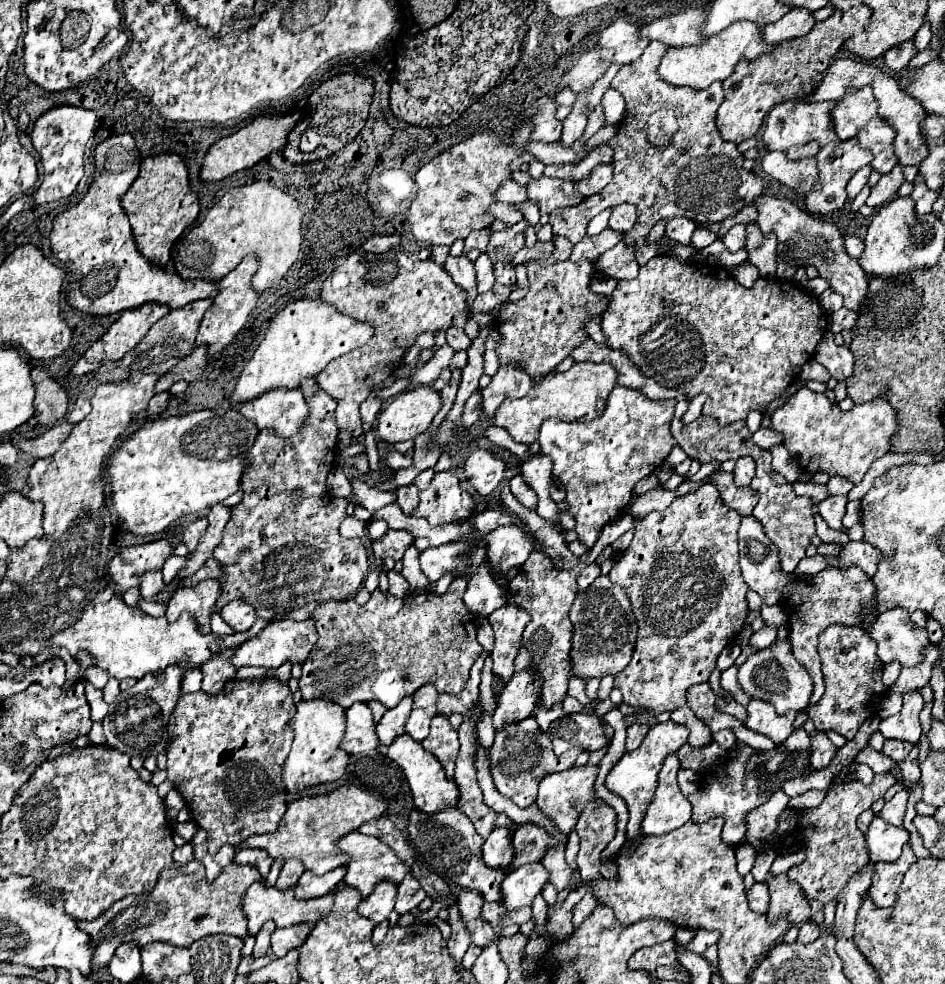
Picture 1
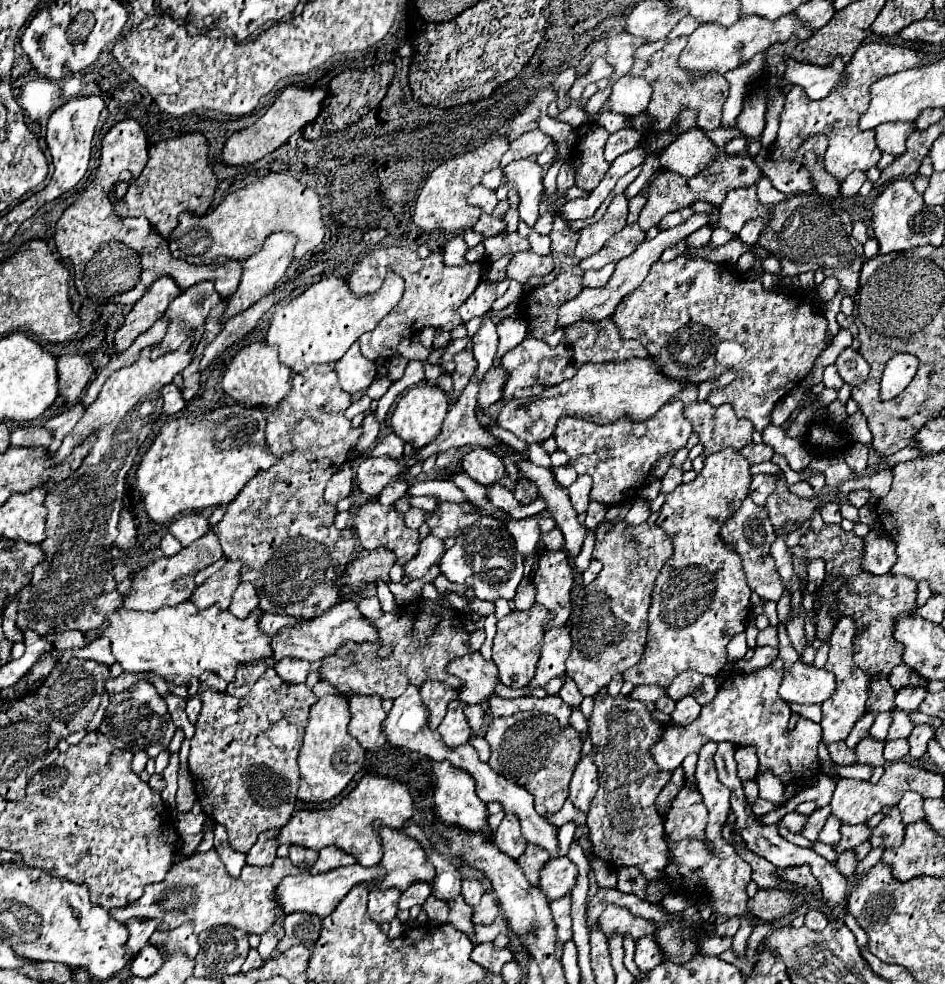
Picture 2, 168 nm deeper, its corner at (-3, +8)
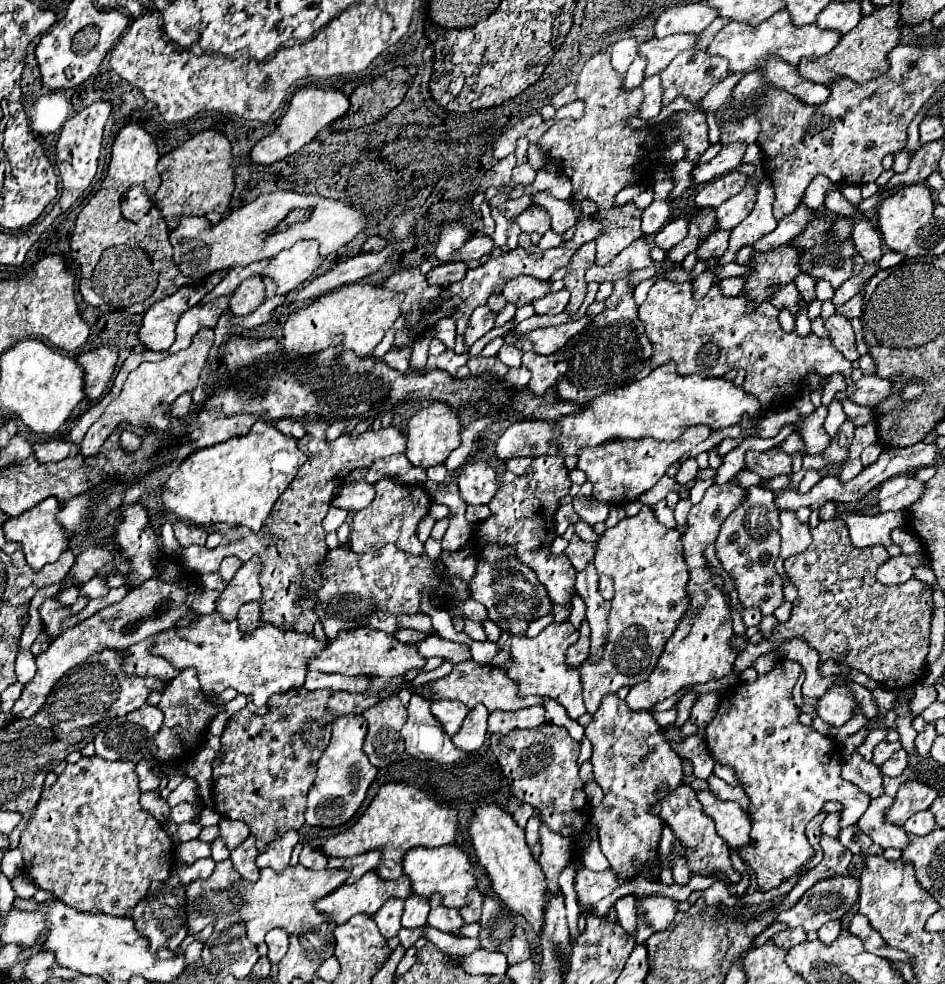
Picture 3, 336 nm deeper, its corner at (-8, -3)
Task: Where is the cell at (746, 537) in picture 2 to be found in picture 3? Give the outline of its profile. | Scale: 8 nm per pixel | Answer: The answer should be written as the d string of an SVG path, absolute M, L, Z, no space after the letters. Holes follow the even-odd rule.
M749 487L745 491L745 501L725 519L715 541L717 559L735 581L735 591L741 607L755 607L763 615L773 615L773 611L783 603L781 579L773 567L779 559L779 513L781 511L775 503L773 491L763 487Z

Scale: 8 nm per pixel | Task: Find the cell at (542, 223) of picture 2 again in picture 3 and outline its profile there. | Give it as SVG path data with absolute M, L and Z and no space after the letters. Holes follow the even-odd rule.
M533 205L533 207L529 207L525 213L521 213L519 215L519 219L515 219L519 225L521 225L521 229L525 231L525 233L545 233L545 231L549 231L551 229L551 219L549 219L549 213L543 209L543 207L539 207L539 205Z

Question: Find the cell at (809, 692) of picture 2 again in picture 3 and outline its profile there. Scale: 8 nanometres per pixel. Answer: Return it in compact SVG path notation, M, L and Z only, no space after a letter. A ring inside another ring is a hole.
M835 685L819 699L817 715L833 727L843 727L853 717L855 703L857 699L849 687Z

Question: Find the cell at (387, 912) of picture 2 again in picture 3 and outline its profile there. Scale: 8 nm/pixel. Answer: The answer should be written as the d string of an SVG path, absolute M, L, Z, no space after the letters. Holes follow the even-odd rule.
M395 897L391 901L387 901L379 909L379 913L375 913L373 921L377 923L377 927L379 927L379 931L381 931L381 935L385 939L391 939L391 937L395 937L399 933L399 929L401 929L401 913L403 913L403 901L399 901Z

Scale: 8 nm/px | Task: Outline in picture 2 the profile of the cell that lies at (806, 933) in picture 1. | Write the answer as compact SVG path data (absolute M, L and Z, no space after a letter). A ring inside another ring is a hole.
M810 910L808 914L806 914L806 926L810 928L810 930L822 930L824 926L828 924L828 918L820 912L820 910Z

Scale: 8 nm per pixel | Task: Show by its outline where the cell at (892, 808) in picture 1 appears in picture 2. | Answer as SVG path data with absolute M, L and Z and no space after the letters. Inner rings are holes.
M906 792L902 796L902 800L898 802L898 808L902 812L902 822L904 824L912 824L924 818L924 810L922 810L922 796L918 792Z

